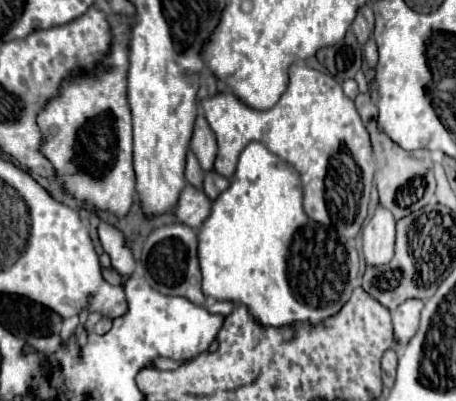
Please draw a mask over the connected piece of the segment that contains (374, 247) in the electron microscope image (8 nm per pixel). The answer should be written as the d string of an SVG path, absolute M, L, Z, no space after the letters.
M377 207L371 221L363 229L363 255L367 265L381 267L393 259L395 219L385 207Z

